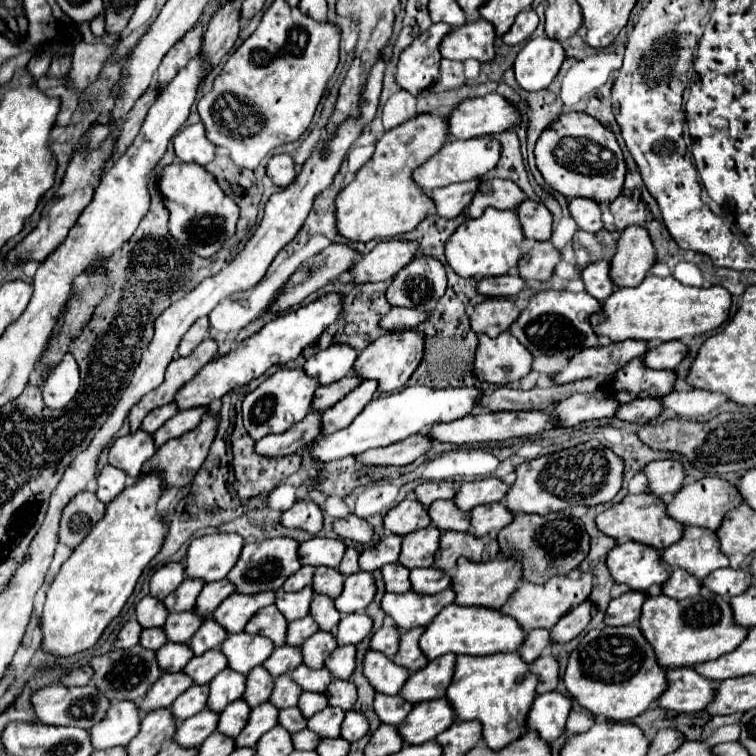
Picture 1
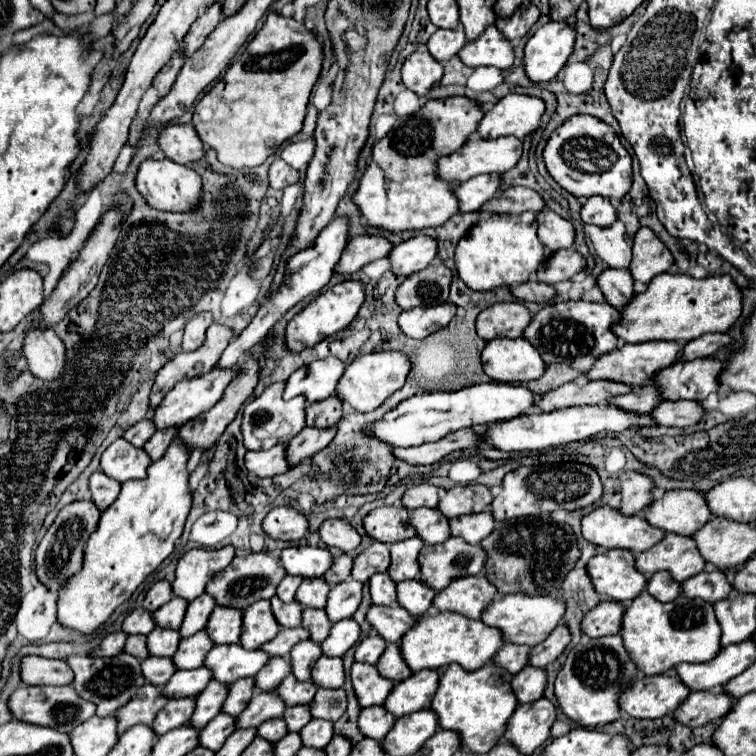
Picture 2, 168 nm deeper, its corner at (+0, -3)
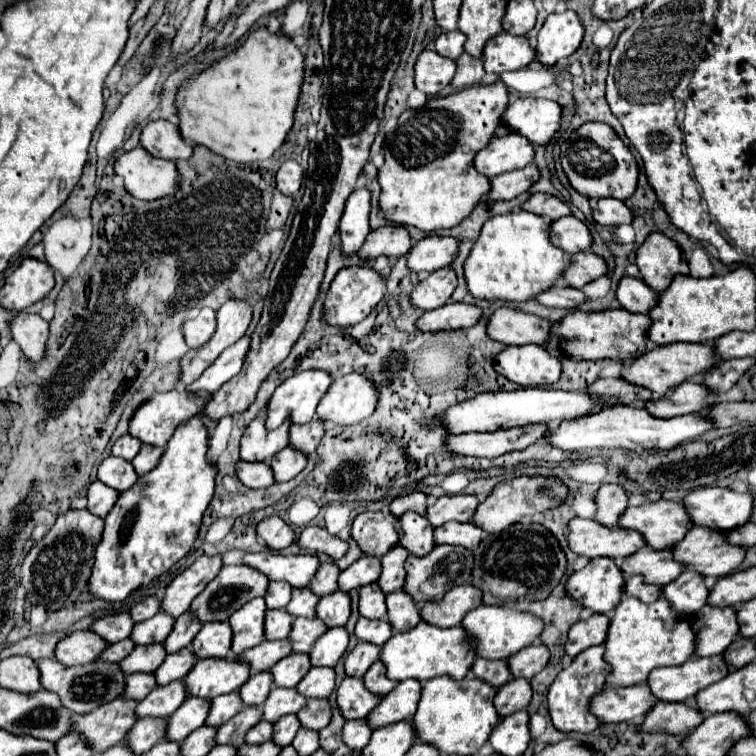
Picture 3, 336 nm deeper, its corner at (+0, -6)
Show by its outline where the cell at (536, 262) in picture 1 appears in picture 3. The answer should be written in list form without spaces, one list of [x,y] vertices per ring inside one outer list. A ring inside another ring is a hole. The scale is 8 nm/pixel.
[[[590,251],[574,253],[570,257],[568,267],[562,273],[564,281],[576,289],[580,289],[582,285],[586,285],[592,279],[602,277],[602,275],[606,275],[606,263],[604,263],[604,259],[600,259],[598,255],[594,255]]]

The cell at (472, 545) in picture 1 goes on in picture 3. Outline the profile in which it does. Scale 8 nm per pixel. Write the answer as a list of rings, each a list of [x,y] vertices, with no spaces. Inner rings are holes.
[[[436,545],[428,555],[424,557],[414,557],[410,555],[406,559],[406,583],[404,591],[408,591],[414,599],[416,605],[424,605],[428,601],[440,601],[446,591],[450,591],[456,585],[464,585],[472,581],[472,567],[474,567],[474,557],[472,551],[464,547],[452,547],[452,545]]]

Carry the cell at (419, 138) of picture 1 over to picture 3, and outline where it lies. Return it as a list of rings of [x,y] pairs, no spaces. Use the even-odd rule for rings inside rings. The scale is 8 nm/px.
[[[504,83],[480,85],[456,91],[448,97],[432,97],[422,109],[406,111],[398,119],[398,127],[386,135],[384,145],[396,145],[396,155],[392,147],[386,147],[386,161],[378,169],[380,183],[380,213],[386,221],[398,225],[414,225],[420,231],[438,231],[458,225],[468,213],[482,201],[488,193],[488,177],[482,177],[472,167],[476,151],[484,149],[494,135],[494,129],[500,125],[500,115],[508,103],[508,91]]]

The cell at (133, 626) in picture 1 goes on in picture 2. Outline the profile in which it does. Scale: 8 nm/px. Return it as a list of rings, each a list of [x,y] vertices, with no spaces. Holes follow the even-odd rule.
[[[114,632],[114,634],[108,634],[94,650],[90,656],[100,656],[100,658],[112,658],[112,656],[118,656],[124,648],[124,640],[128,638],[128,634],[124,632]]]

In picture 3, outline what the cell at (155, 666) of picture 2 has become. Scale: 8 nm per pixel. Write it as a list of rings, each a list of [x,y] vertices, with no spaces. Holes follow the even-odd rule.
[[[136,673],[136,675],[130,675],[130,677],[128,677],[126,697],[140,701],[140,699],[144,699],[154,687],[156,687],[154,673]]]

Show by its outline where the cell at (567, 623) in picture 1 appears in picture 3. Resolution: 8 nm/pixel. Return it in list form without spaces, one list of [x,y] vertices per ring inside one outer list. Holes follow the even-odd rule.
[[[536,643],[536,645],[524,647],[524,651],[510,657],[508,665],[512,667],[512,677],[532,679],[538,671],[546,667],[548,659],[550,659],[550,649],[544,643]]]

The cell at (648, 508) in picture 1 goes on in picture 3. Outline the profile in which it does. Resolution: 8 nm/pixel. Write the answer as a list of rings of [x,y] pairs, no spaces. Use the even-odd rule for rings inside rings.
[[[574,517],[570,523],[568,545],[574,553],[594,557],[612,557],[622,561],[634,555],[640,547],[646,545],[644,537],[638,531],[624,527],[606,527],[594,519]]]

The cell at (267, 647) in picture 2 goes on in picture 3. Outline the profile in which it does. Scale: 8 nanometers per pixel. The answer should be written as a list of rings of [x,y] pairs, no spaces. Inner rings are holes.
[[[286,637],[280,641],[262,641],[260,645],[252,647],[252,651],[244,651],[242,659],[250,663],[254,673],[260,673],[260,671],[268,671],[282,657],[290,653],[292,653],[292,641]]]

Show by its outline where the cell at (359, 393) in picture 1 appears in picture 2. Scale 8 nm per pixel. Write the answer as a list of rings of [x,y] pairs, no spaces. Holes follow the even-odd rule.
[[[336,426],[334,428],[324,428],[324,430],[304,428],[288,444],[288,466],[294,468],[304,458],[312,458],[316,452],[320,452],[322,448],[326,448],[330,444],[334,434],[336,434]]]

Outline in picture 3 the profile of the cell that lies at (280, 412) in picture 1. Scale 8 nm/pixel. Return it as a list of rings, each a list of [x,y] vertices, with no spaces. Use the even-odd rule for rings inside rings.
[[[262,409],[252,423],[246,427],[242,435],[242,447],[240,457],[244,461],[270,461],[272,455],[276,455],[280,449],[288,447],[288,433],[292,427],[292,421],[286,419],[278,429],[268,429],[266,423],[268,411]]]

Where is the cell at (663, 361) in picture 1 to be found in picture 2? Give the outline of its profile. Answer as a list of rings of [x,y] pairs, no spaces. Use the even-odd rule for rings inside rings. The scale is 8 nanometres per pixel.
[[[704,334],[692,342],[688,342],[682,350],[682,356],[686,360],[696,360],[696,358],[706,358],[716,354],[718,350],[730,346],[734,340],[728,334]]]

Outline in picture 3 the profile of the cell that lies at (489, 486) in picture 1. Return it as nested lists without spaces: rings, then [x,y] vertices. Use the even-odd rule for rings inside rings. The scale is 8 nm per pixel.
[[[444,495],[440,497],[434,505],[428,507],[428,521],[434,527],[444,525],[446,521],[460,521],[466,523],[474,517],[478,507],[478,497],[476,495]]]

